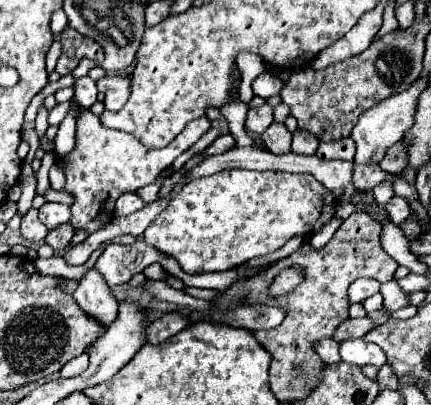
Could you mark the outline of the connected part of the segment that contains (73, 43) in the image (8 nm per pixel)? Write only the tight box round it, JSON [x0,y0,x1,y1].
[56,28,104,76]

